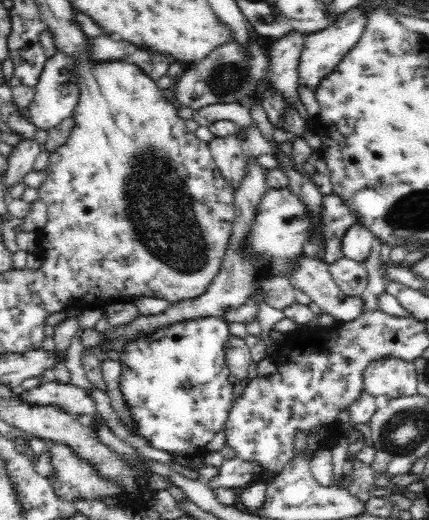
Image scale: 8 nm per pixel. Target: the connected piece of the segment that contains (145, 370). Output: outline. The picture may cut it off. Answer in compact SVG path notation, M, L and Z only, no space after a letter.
M220 317L200 318L179 322L154 334L145 334L140 340L126 342L118 355L122 364L120 390L131 412L132 434L146 438L146 442L156 449L180 452L188 457L202 457L206 453L206 445L216 433L225 429L231 408L237 401L234 385L228 382L231 373L225 360L226 345L231 337L229 325Z

